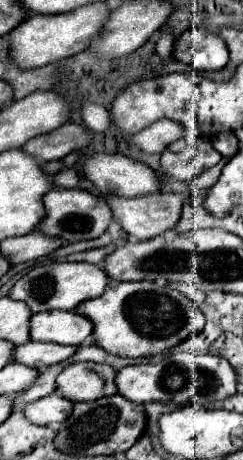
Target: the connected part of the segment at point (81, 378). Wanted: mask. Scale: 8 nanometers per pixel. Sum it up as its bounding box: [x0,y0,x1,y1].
[56,363,118,401]

